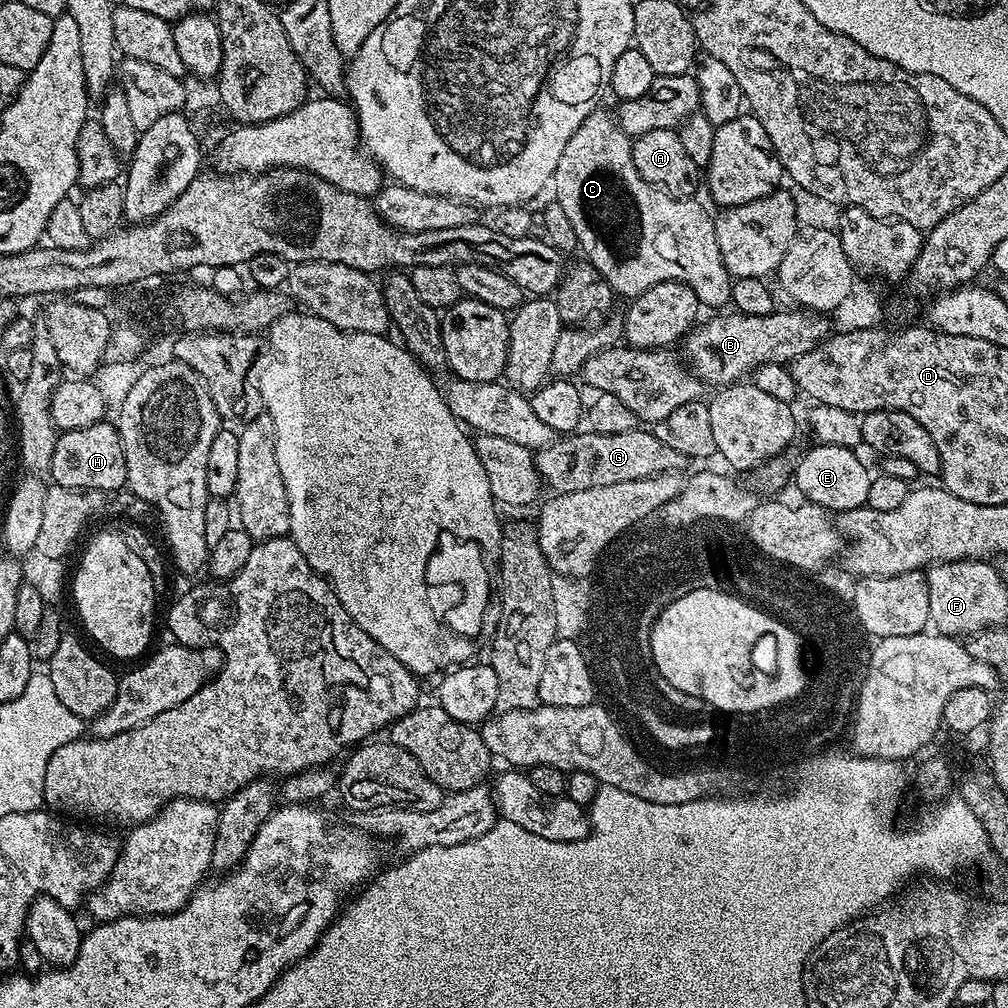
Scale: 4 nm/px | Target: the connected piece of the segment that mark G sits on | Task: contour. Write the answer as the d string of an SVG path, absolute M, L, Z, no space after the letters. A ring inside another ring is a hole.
M591 430L579 434L564 434L553 439L552 443L535 453L536 469L540 471L541 481L553 489L553 493L577 492L578 490L594 490L598 486L614 486L614 482L634 482L642 478L657 476L663 472L680 472L686 457L678 454L678 450L666 446L666 442L658 442L655 431L633 430L626 434L598 434Z

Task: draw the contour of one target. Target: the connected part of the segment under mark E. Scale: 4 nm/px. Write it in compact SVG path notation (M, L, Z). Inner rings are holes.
M812 446L796 466L794 464L794 482L796 478L796 488L804 495L803 499L809 504L828 509L832 514L865 507L868 503L872 476L867 466L856 455L853 449L842 446Z

